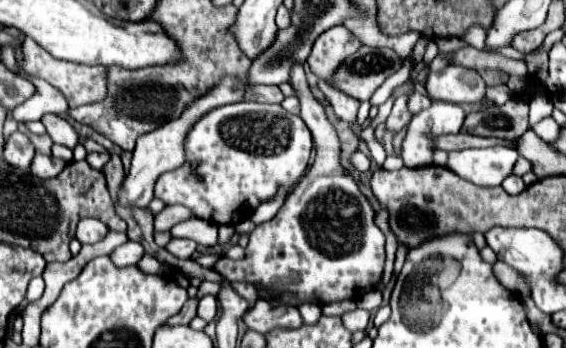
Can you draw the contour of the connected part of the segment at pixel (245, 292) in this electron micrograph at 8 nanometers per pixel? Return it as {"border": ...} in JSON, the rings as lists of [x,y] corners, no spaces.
{"border":[[[234,282],[232,286],[236,288],[238,294],[242,294],[242,296],[250,302],[250,310],[252,310],[254,304],[256,304],[256,300],[258,300],[258,292],[256,292],[256,288],[254,288],[252,284],[242,284],[242,282]]]}

